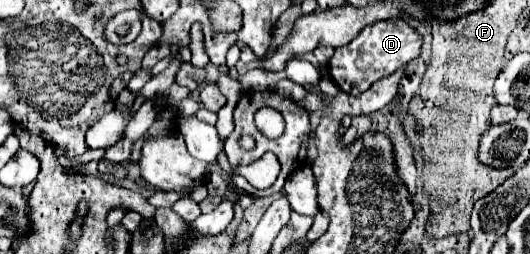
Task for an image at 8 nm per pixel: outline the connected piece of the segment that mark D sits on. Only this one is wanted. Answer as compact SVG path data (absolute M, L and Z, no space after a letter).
M403 19L377 21L373 25L367 25L351 43L335 49L335 55L329 61L329 73L341 91L349 95L359 95L365 89L369 89L375 81L407 65L411 57L419 53L419 49L421 37L409 23L405 23Z

